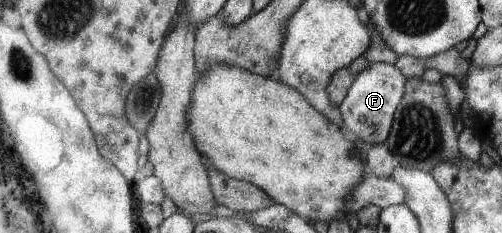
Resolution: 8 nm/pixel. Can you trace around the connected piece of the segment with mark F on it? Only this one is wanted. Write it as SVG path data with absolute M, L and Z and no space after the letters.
M372 62L366 69L355 77L355 82L349 87L347 96L339 104L342 110L343 120L346 122L344 130L352 137L363 140L367 146L373 144L383 144L390 134L395 111L397 110L401 98L405 92L406 75L398 68L397 65L389 63Z

